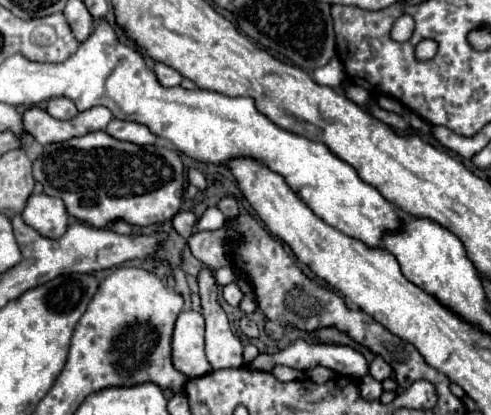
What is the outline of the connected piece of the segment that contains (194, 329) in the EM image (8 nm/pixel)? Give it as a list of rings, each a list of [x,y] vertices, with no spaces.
[[[188,310],[178,316],[172,338],[172,362],[188,378],[204,376],[212,370],[204,354],[204,316],[200,312]]]

